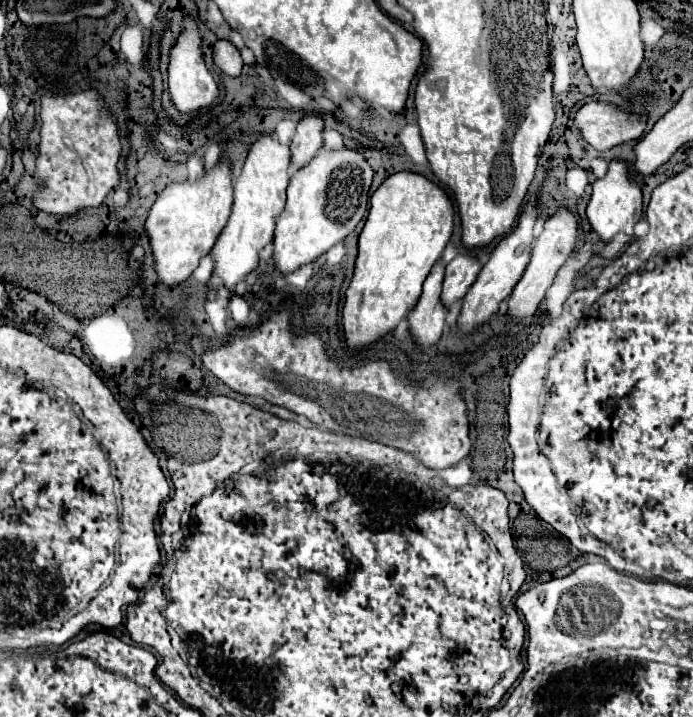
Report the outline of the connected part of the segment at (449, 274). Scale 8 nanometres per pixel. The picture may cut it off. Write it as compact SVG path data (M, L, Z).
M456 255L448 265L444 273L444 285L440 301L446 309L458 299L466 295L470 285L476 281L476 275L480 273L480 263L474 257L468 255Z

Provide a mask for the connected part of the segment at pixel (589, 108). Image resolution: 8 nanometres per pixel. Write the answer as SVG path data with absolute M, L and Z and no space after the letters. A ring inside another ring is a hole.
M588 101L576 111L574 127L596 151L608 151L618 143L638 139L644 133L646 117L628 115L616 105Z

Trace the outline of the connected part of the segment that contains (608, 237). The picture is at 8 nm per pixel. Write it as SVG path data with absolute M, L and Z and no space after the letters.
M618 159L610 163L608 175L598 179L592 185L592 197L586 207L586 217L594 233L604 241L612 241L618 233L626 233L628 237L634 237L634 225L642 219L642 191L636 183L632 183L626 175L626 165Z

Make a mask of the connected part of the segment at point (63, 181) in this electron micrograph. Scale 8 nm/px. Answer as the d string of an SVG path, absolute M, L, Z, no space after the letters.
M86 91L68 97L44 97L40 117L42 141L34 179L42 181L42 189L34 197L34 205L58 219L84 207L100 207L108 191L120 183L116 163L122 143L116 121L106 115L98 93Z

